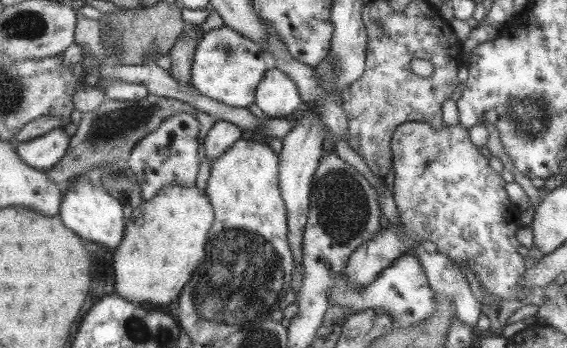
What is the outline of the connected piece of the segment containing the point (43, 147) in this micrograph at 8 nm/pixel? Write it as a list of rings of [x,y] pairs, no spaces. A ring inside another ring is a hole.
[[[63,128],[54,129],[43,137],[35,138],[16,145],[21,159],[31,167],[39,170],[50,170],[55,167],[65,155],[69,137]]]

